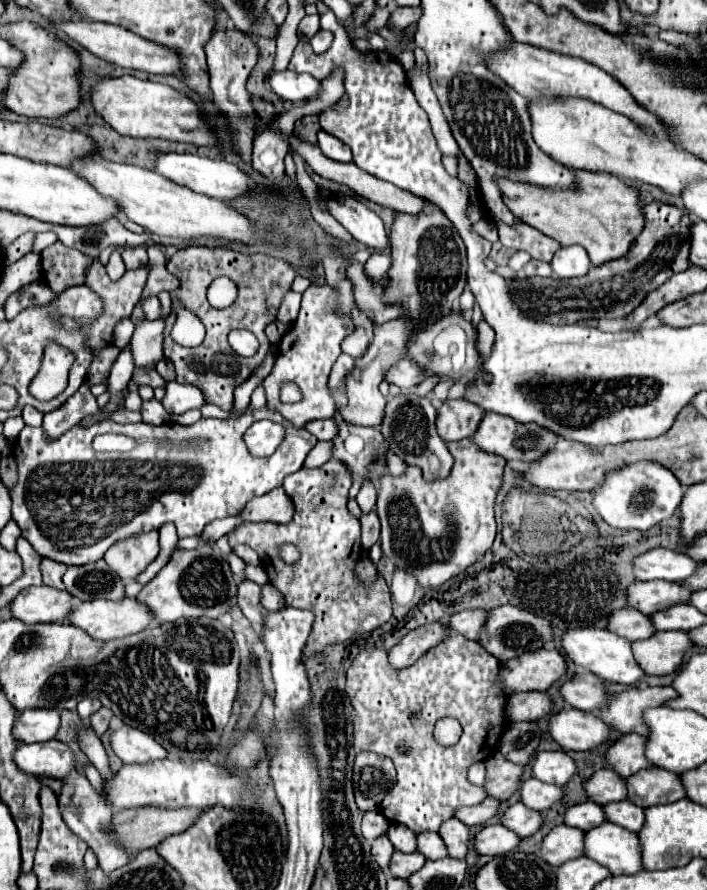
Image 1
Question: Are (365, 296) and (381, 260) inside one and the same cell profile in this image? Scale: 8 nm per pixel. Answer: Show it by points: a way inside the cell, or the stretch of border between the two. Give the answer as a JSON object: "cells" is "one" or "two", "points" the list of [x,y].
{"cells":"two","points":[[363,265],[364,274],[366,274],[366,276],[368,276],[368,278],[370,278],[372,282],[378,283],[384,280]]}

